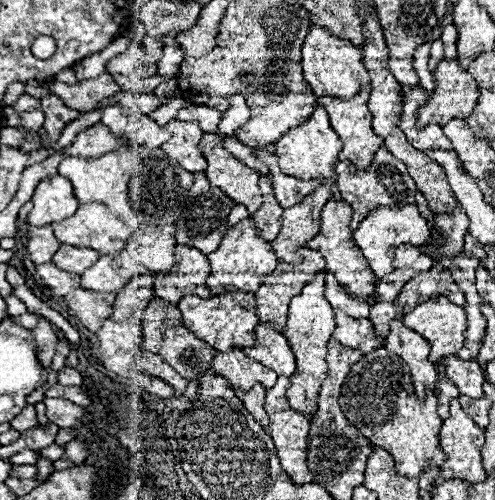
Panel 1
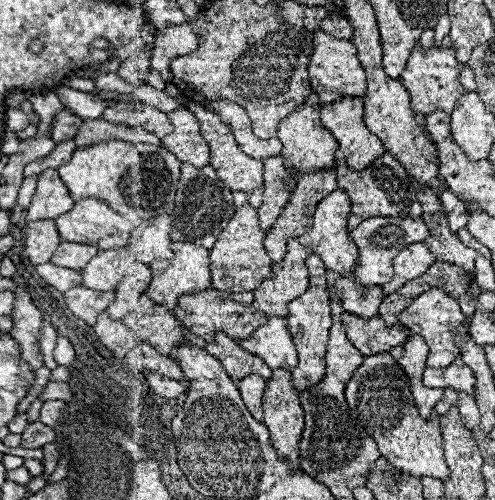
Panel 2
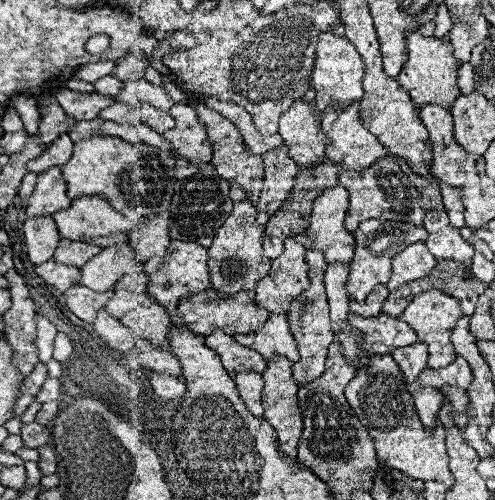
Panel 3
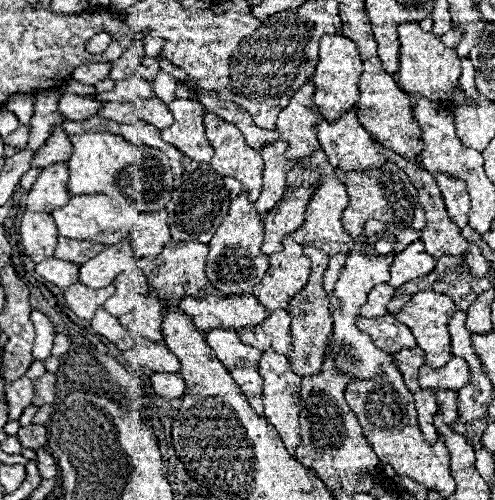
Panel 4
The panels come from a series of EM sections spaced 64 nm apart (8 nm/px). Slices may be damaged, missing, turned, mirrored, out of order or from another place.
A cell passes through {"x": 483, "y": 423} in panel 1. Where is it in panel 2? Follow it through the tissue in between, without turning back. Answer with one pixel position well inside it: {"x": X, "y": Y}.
{"x": 468, "y": 408}

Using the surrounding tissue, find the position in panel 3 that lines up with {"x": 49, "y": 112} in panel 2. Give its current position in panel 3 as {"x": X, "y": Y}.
{"x": 49, "y": 112}

